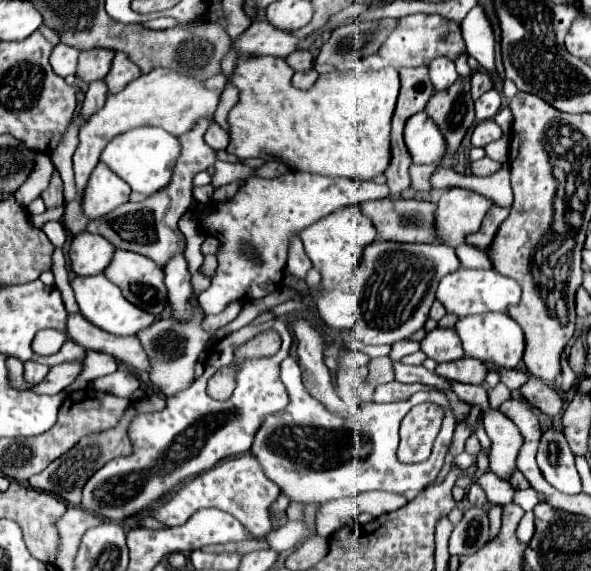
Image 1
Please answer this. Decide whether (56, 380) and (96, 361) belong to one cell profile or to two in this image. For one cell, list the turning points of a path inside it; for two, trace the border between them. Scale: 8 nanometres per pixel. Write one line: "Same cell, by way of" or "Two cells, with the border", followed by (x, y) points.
Two cells, with the border (65, 391), (65, 389), (68, 388), (68, 386), (70, 386), (82, 372), (82, 360)

